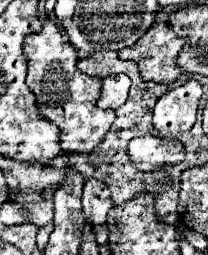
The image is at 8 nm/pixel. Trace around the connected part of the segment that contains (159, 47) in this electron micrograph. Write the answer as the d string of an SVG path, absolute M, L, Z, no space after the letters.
M156 21L132 47L118 51L122 61L136 61L140 67L140 77L154 83L174 83L182 75L176 67L176 57L184 47L168 23Z

